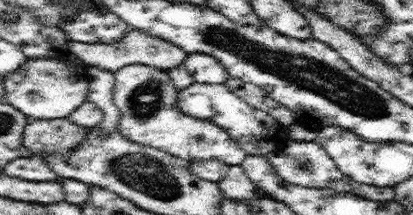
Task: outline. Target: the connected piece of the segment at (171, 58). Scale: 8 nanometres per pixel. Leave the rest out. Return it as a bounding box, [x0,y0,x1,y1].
[70,27,190,73]

